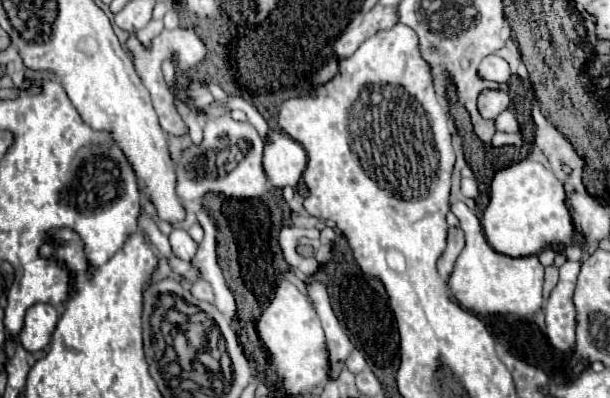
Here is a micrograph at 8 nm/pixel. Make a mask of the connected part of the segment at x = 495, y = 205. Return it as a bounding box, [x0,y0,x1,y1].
[482,158,574,258]

